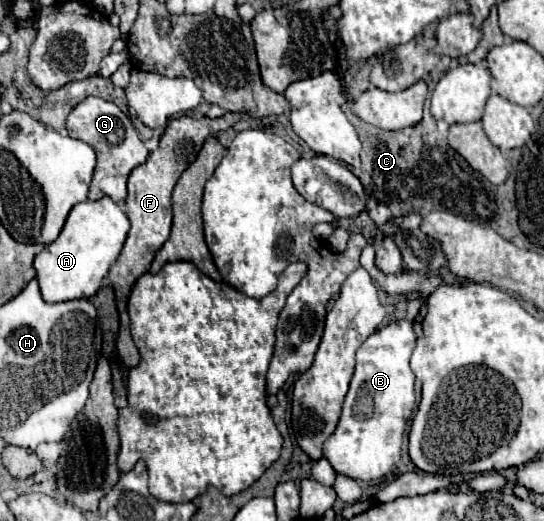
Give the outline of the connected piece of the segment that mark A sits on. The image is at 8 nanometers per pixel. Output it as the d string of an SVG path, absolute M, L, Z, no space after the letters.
M111 197L77 203L71 209L61 235L35 257L35 271L43 299L47 303L59 303L93 297L109 267L117 261L129 227L129 217L115 201L111 201Z

